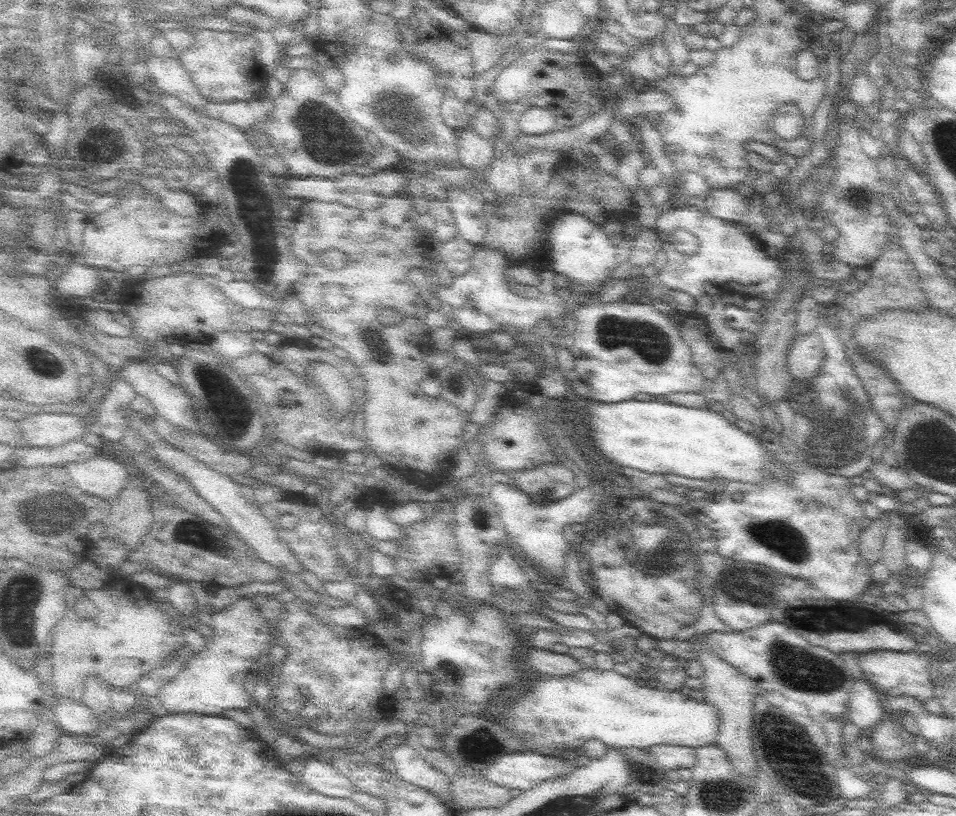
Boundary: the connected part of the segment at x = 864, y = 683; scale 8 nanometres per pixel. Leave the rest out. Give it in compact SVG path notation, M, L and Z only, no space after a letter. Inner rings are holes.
M853 678L847 717L865 732L871 732L887 717L884 706L866 679Z

